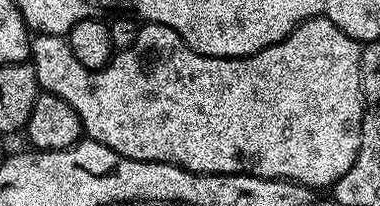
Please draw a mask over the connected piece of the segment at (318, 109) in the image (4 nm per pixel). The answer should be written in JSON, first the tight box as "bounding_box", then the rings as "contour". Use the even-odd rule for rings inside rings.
{"bounding_box":[30,18,363,188],"contour":[[[310,18],[293,31],[287,38],[277,44],[265,48],[256,54],[244,58],[214,58],[198,54],[193,48],[183,43],[183,37],[173,28],[160,22],[144,21],[139,28],[137,40],[129,44],[129,48],[118,51],[111,61],[101,70],[90,70],[73,56],[70,41],[58,34],[40,34],[32,41],[30,65],[37,72],[40,87],[48,94],[57,94],[66,100],[77,112],[83,125],[83,133],[90,141],[105,144],[105,148],[113,148],[113,152],[121,152],[121,156],[129,156],[133,160],[153,160],[180,166],[202,174],[252,174],[258,178],[281,178],[288,182],[297,182],[304,188],[311,186],[334,187],[335,182],[349,172],[357,160],[357,152],[361,144],[361,124],[363,123],[363,85],[361,84],[360,43],[350,38],[337,24],[328,18]]]}

